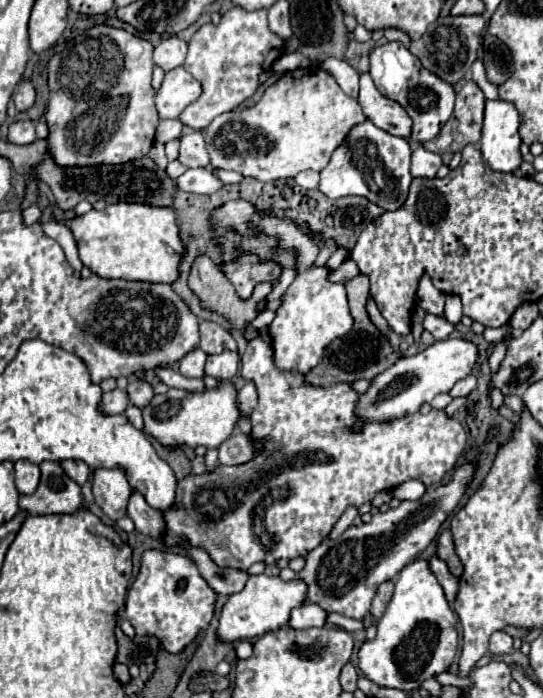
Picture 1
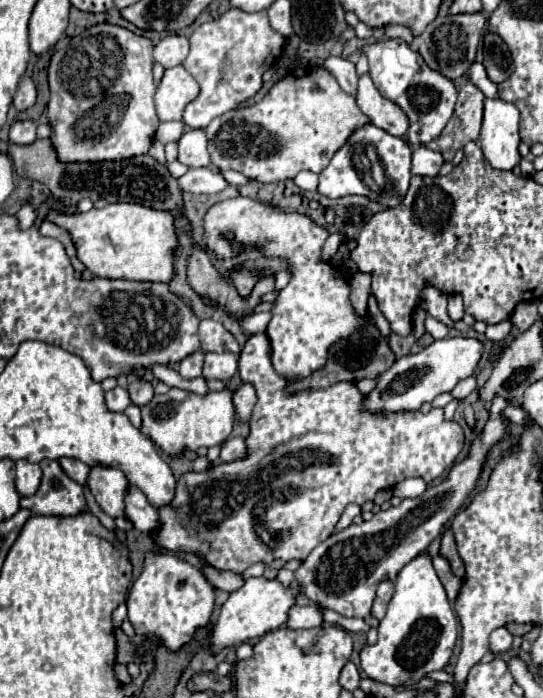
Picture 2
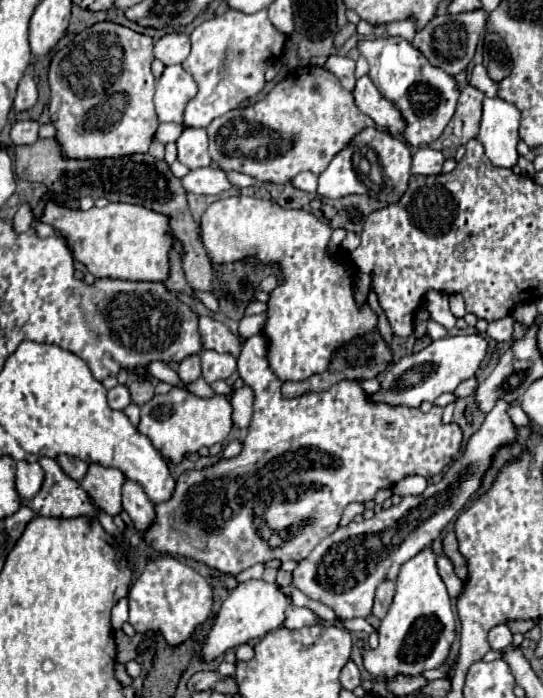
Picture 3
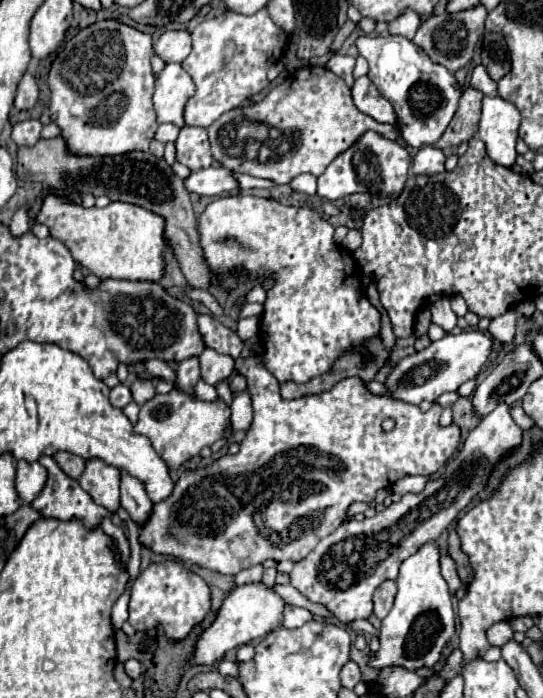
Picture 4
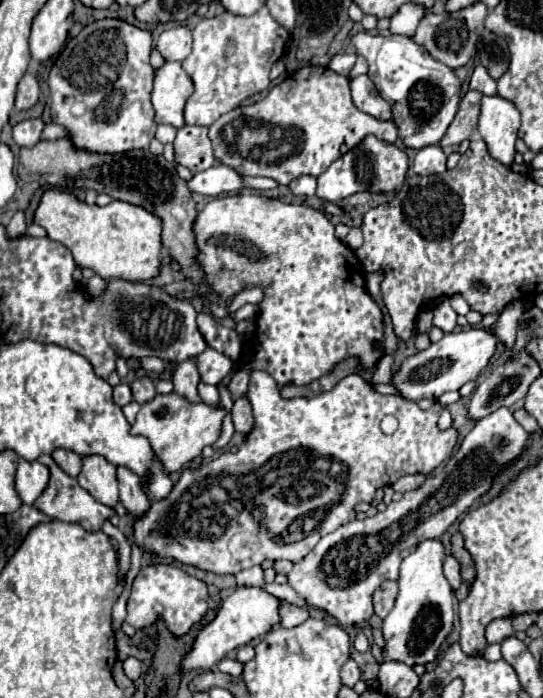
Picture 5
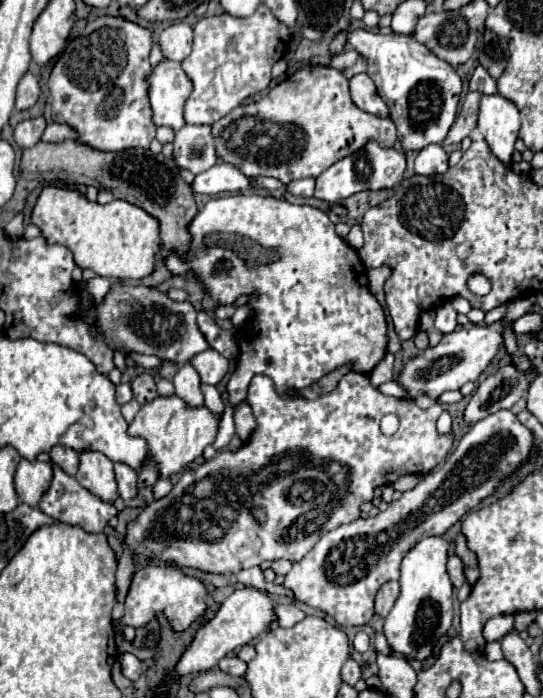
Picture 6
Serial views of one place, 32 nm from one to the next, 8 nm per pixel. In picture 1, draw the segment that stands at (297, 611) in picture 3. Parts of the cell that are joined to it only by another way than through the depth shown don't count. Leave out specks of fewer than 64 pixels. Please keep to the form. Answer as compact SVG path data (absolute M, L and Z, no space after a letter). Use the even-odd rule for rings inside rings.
M304 604L300 608L294 608L290 612L290 628L312 628L312 626L324 626L326 622L326 610L322 610L318 604Z

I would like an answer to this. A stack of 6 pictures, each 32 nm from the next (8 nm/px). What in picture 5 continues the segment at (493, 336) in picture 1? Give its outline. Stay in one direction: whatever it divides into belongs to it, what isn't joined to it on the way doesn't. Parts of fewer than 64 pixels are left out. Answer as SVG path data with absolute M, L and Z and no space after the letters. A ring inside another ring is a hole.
M514 300L512 304L508 304L504 308L504 312L500 314L500 318L492 326L492 330L496 332L496 336L510 350L514 350L514 344L516 344L516 324L518 324L518 320L520 320L520 316L524 312L526 312L526 300Z

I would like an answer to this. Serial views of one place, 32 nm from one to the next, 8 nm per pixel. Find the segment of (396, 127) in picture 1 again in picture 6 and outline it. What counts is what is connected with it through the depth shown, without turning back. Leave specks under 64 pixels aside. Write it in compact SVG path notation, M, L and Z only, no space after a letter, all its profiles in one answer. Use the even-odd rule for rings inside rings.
M366 72L350 78L350 96L360 110L376 114L376 116L388 116L388 108L382 102L382 98L378 96L376 86Z

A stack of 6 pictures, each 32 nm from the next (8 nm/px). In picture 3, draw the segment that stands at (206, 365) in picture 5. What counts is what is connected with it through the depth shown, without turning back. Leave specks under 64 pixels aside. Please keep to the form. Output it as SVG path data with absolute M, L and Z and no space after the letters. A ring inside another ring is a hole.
M212 350L202 352L202 378L208 384L226 380L232 372L236 372L236 358L232 354L218 354Z

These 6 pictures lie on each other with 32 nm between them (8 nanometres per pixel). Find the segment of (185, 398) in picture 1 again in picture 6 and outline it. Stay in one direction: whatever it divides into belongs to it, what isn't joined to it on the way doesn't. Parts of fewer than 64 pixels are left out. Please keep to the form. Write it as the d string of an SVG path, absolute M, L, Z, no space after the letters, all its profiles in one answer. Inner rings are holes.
M158 396L156 400L144 404L132 424L128 426L130 436L144 438L148 444L148 456L144 460L144 468L138 472L138 490L142 488L152 488L156 480L170 478L178 474L184 466L194 462L198 456L202 456L204 446L212 444L216 438L220 418L212 414L206 406L192 408L178 396L162 398Z

